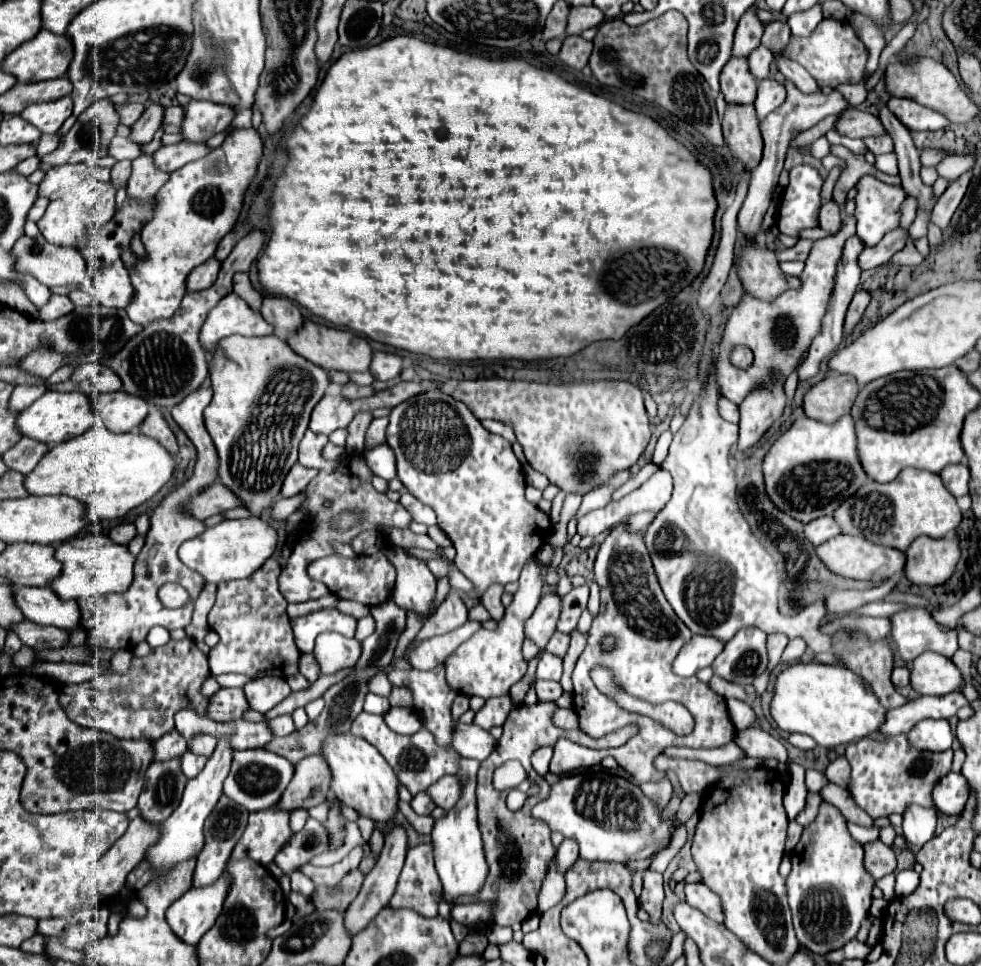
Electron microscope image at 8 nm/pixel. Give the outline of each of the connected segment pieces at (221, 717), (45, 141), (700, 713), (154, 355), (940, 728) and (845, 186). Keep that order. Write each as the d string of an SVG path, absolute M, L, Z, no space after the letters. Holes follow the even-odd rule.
M219 689L209 697L207 717L213 721L235 721L243 717L243 711L249 707L243 689Z
M43 133L41 139L39 139L39 145L37 145L37 157L43 157L43 155L55 151L57 145L59 145L59 141L61 141L59 133L51 133L51 135Z
M619 525L615 527L607 539L601 543L597 559L595 559L595 583L601 587L601 611L593 619L593 625L589 629L587 647L581 653L577 667L573 671L573 687L575 687L575 711L579 715L579 725L585 733L591 737L603 737L619 727L635 723L639 727L637 735L633 735L625 745L617 749L603 749L603 751L587 751L579 753L579 745L559 739L555 745L555 755L551 759L551 773L555 775L567 775L577 769L589 769L597 763L601 763L603 757L611 755L617 759L617 763L627 769L637 781L651 781L659 779L661 773L653 767L653 759L663 753L669 745L683 745L683 747L721 747L727 741L735 737L735 727L727 713L727 703L721 695L713 693L706 683L693 676L690 678L677 677L673 673L673 661L679 653L679 649L691 639L693 633L685 629L685 625L679 621L679 617L673 613L671 605L667 603L653 563L649 561L649 551L645 549L643 531L629 531L629 527ZM613 635L619 637L619 643L615 651L601 651L601 637ZM595 665L603 665L613 671L613 677L621 687L631 693L637 699L643 699L647 703L663 703L663 701L677 701L685 705L691 715L695 717L695 729L693 733L679 737L673 731L653 723L649 717L639 713L621 711L621 707L611 707L611 697L603 695L593 679L591 669Z
M261 229L251 231L247 237L243 237L235 245L231 255L223 261L223 269L221 269L215 285L211 285L209 289L201 289L201 291L187 291L187 295L181 301L181 309L177 309L177 313L173 317L149 323L147 327L143 327L141 333L131 337L119 353L105 359L107 367L111 367L121 377L125 393L137 395L137 397L145 399L149 405L171 409L171 407L179 405L179 401L185 399L189 393L193 393L195 389L201 387L201 383L205 381L205 377L209 373L207 351L199 343L201 325L205 323L205 317L209 315L209 311L225 295L229 295L233 291L233 283L231 283L233 273L249 271L251 263L259 255L263 243L265 243L265 231L261 231Z
M923 719L913 725L907 737L909 743L921 751L945 751L955 739L947 719Z
M831 145L829 151L831 151L831 155L835 155L835 157L839 157L839 159L845 161L845 171L841 173L841 177L839 177L837 185L835 185L835 191L833 191L833 201L837 201L839 205L845 201L847 191L859 181L861 175L874 175L881 181L889 183L890 185L901 184L899 175L887 175L877 170L875 167L871 167L871 165L865 161L865 157L853 153L851 149L845 149L843 145Z

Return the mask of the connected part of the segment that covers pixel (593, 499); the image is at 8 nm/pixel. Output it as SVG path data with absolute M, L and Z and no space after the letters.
M625 471L625 473L617 473L609 485L603 485L603 487L597 487L597 489L585 493L585 495L583 495L583 503L581 503L579 511L577 511L577 517L585 515L585 513L589 513L589 511L593 511L593 509L605 507L605 505L611 501L611 493L613 493L619 485L623 485L627 479L629 479L629 473L627 473L627 471Z

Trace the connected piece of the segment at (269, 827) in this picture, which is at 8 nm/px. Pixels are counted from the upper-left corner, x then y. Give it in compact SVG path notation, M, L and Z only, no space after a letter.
M271 807L251 813L245 833L237 841L231 859L249 857L261 865L269 865L281 847L289 843L289 837L293 837L289 827L289 811Z

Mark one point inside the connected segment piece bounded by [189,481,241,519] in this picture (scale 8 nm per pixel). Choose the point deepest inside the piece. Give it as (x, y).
(215, 499)

